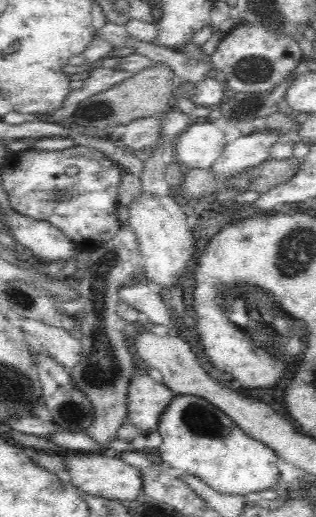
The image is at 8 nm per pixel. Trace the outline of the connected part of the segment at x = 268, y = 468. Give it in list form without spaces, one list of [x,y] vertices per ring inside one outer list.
[[[175,396],[170,406],[162,413],[158,432],[162,437],[162,444],[157,450],[160,452],[160,462],[169,463],[171,467],[199,478],[217,493],[245,497],[249,493],[273,490],[281,481],[276,453],[263,442],[246,434],[227,414],[203,398]]]

